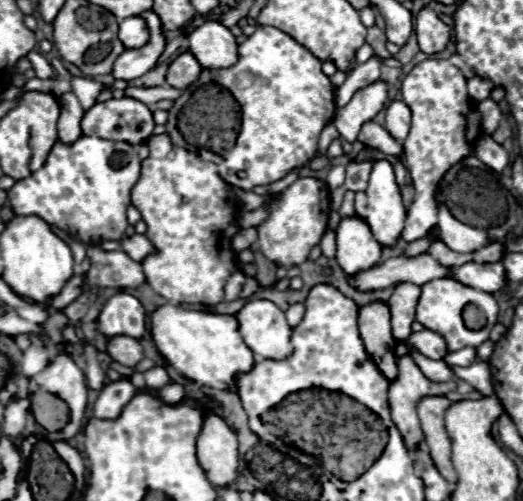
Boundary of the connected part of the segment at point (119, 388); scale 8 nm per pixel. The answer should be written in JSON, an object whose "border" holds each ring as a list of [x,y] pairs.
{"border":[[[122,378],[118,382],[108,382],[94,404],[94,416],[96,418],[116,418],[120,416],[122,408],[134,398],[138,390],[130,384],[128,378]]]}

